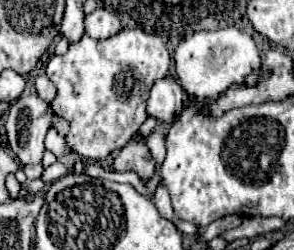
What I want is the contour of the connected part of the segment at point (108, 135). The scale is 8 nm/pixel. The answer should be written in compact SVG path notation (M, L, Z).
M123 28L111 38L93 40L87 34L79 42L69 44L69 50L61 56L51 56L45 74L57 86L57 98L51 102L55 116L69 122L69 132L65 142L73 154L91 160L103 160L113 150L121 150L131 138L137 136L141 124L147 120L145 102L149 98L149 88L157 78L169 74L169 52L163 40L155 34L147 34L143 28Z

